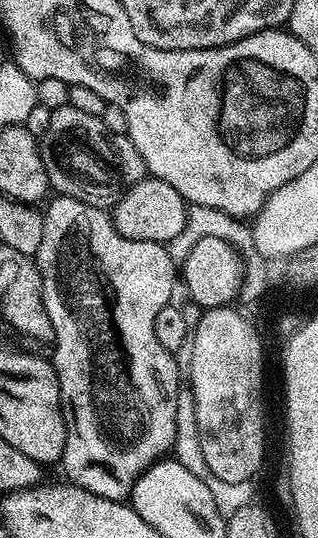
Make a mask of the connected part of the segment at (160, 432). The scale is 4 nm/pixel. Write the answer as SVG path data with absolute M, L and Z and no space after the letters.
M60 194L48 204L49 209L43 212L43 242L39 242L35 263L41 275L47 318L51 318L55 330L51 363L59 378L65 419L65 449L59 464L77 487L108 500L124 501L138 477L164 457L175 442L175 402L179 402L183 372L177 367L176 355L155 338L155 318L174 299L175 261L166 245L123 235L106 209Z

